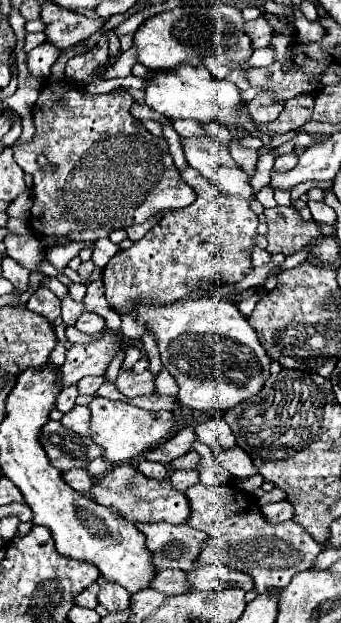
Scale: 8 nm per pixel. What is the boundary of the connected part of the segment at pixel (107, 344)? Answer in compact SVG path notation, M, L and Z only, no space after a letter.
M106 331L104 337L96 343L72 345L66 353L64 365L58 369L62 387L76 385L80 379L84 379L88 375L102 375L108 369L116 351L120 347L126 347L124 343L116 345L114 337L116 337L114 331Z

